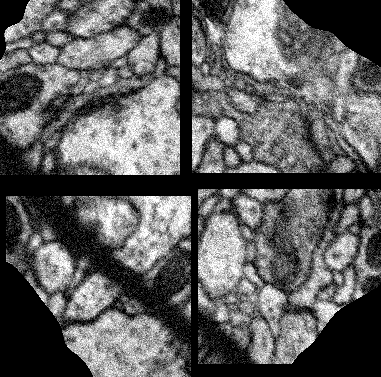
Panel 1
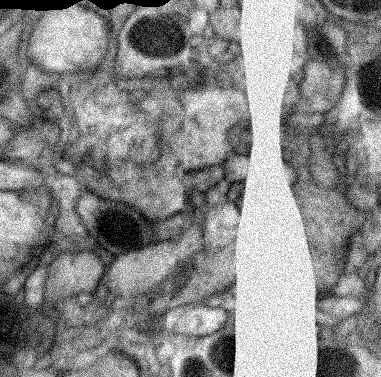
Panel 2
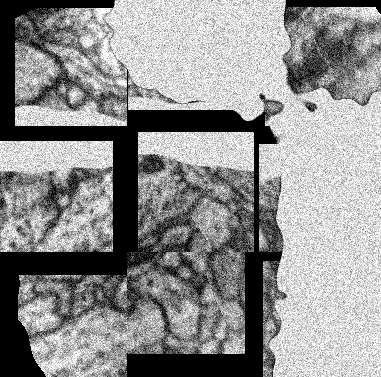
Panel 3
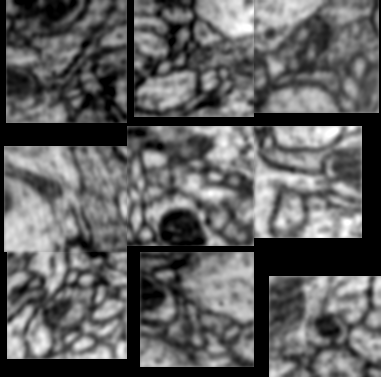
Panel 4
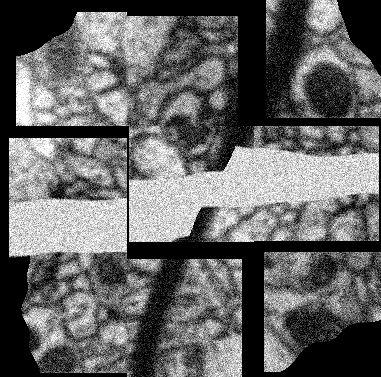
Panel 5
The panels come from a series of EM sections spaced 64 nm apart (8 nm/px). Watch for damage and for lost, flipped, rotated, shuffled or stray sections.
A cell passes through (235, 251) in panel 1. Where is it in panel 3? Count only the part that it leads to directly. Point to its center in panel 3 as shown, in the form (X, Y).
(208, 222)

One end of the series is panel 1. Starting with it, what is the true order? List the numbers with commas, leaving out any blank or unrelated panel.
1, 2, 5, 4, 3

